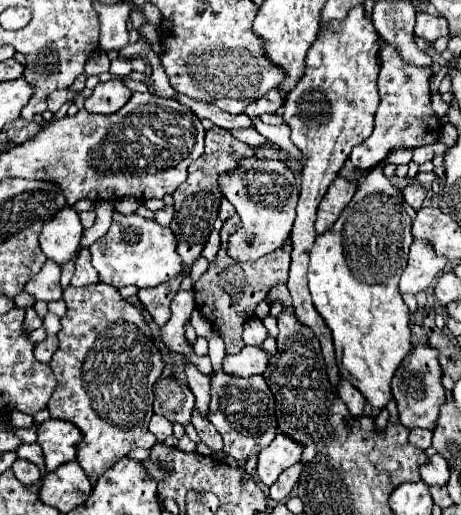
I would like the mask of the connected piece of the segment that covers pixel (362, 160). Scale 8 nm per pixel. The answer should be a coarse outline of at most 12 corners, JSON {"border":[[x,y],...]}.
{"border":[[381,46],[373,134],[349,160],[361,172],[393,146],[435,144],[431,66]]}

